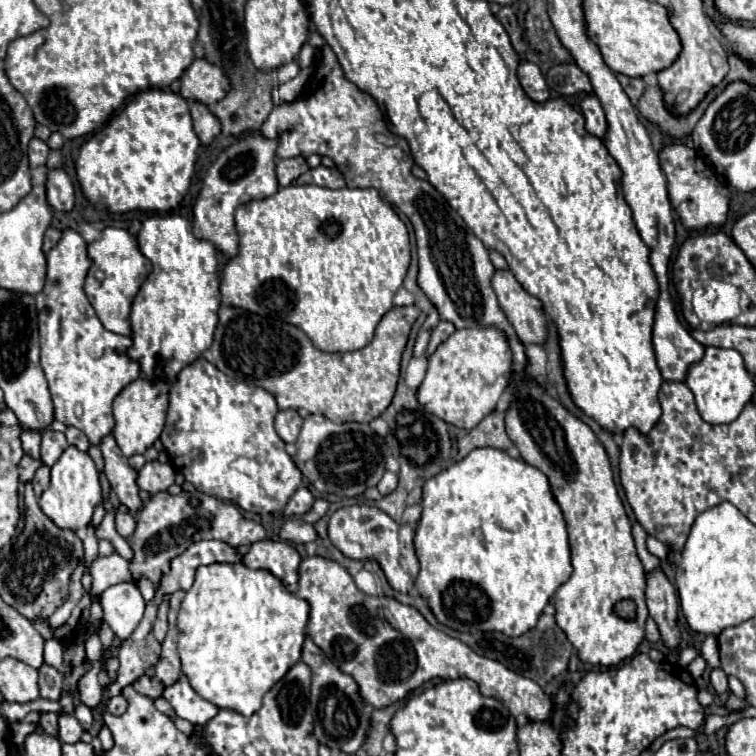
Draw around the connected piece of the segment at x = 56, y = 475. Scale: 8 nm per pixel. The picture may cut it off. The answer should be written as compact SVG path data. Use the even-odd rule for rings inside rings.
M68 447L62 457L52 467L52 481L50 487L40 497L40 509L62 529L76 531L80 527L88 527L92 521L94 507L102 501L102 489L98 479L98 469L88 453L78 451L76 447Z

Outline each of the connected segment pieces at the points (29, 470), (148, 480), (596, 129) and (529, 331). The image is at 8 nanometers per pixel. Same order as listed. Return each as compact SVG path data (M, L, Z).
M24 455L20 461L20 481L28 483L34 479L34 473L38 471L38 467L42 467L42 461L32 459L30 455Z
M148 461L140 471L138 471L138 487L148 491L150 495L158 491L166 491L170 485L174 485L174 475L176 469L170 463L160 463L160 461Z
M588 95L580 103L580 107L582 107L582 113L586 117L586 129L588 129L588 133L592 133L592 135L596 135L596 137L602 139L608 125L606 125L606 115L602 111L600 99L596 95Z
M496 269L492 289L500 309L524 343L542 343L546 339L546 317L542 303L524 291L510 269Z

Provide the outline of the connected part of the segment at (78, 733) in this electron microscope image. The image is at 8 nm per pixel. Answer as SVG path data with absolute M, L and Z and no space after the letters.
M62 715L60 717L60 731L58 731L58 739L62 743L78 743L82 737L84 729L78 723L78 719L74 715Z

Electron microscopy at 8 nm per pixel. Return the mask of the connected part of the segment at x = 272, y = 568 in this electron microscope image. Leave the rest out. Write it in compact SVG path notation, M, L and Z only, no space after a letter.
M258 541L244 555L244 565L250 569L264 569L278 577L284 587L294 593L298 589L298 551L284 541Z

